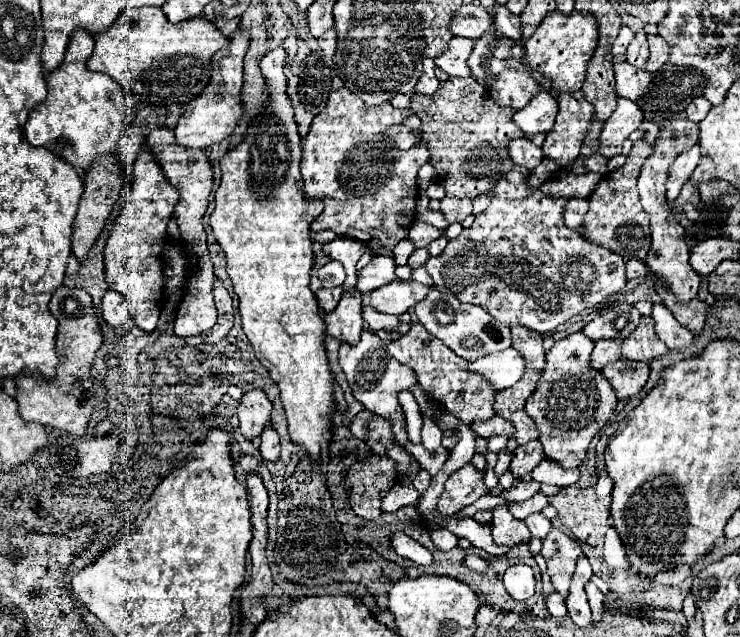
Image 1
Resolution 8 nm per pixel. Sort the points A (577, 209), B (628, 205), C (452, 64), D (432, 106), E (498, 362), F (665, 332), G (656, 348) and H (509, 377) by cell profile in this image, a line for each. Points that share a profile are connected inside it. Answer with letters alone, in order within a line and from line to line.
A
B
C
D
E H
F
G

